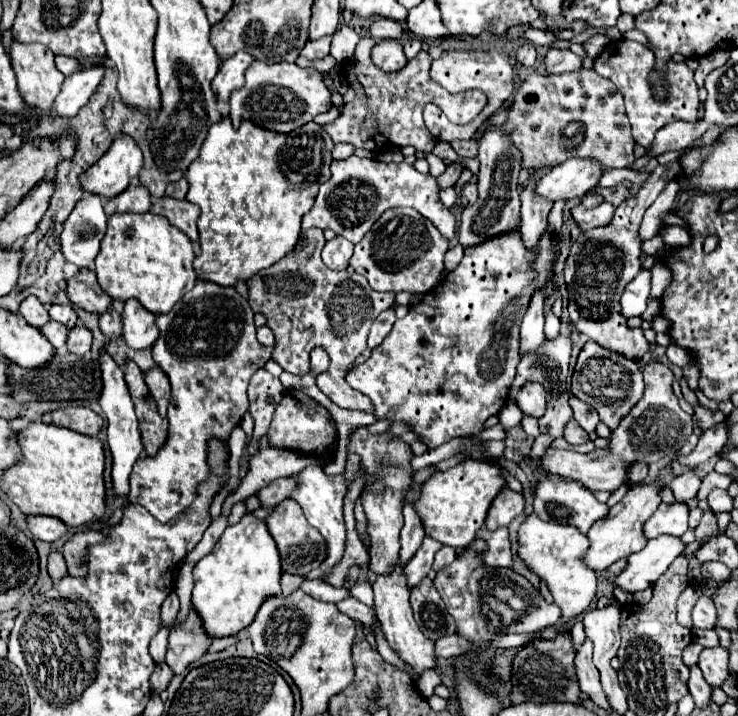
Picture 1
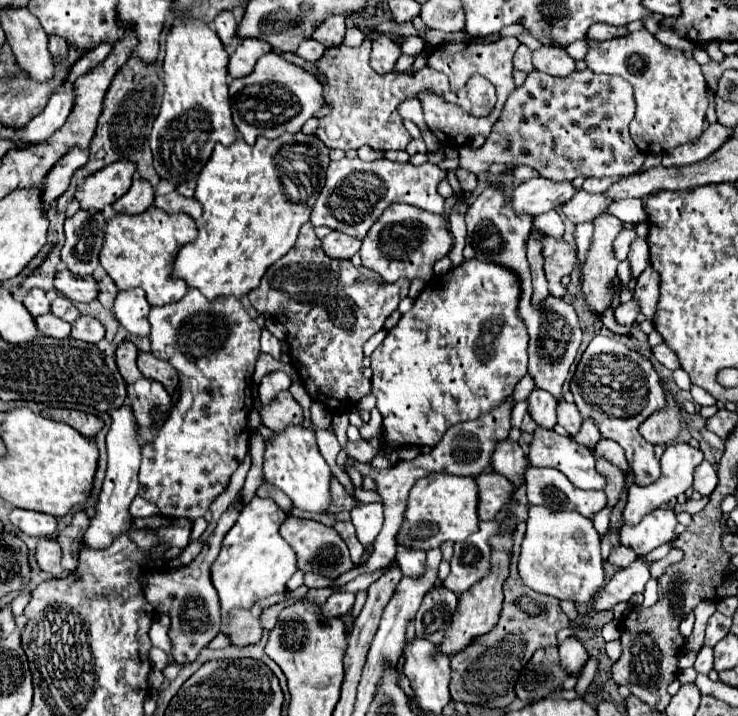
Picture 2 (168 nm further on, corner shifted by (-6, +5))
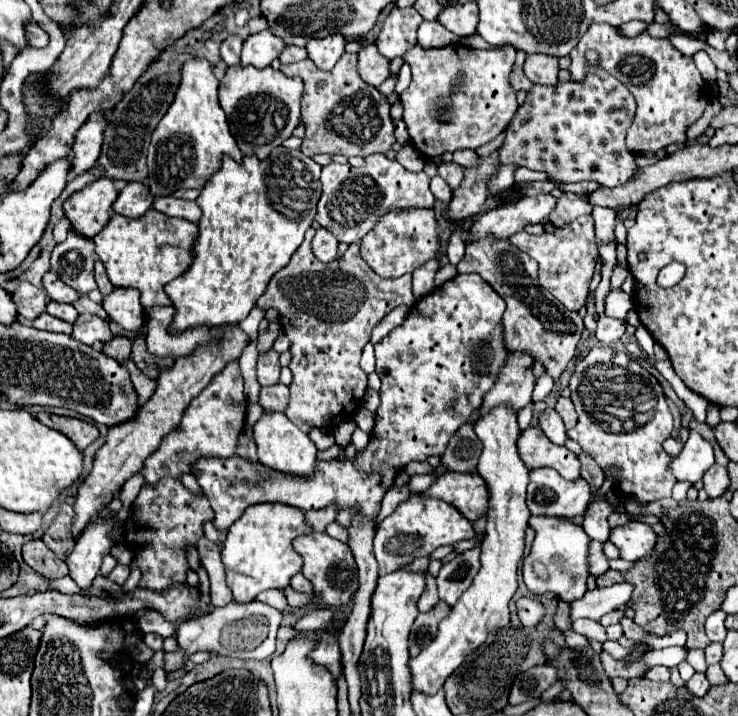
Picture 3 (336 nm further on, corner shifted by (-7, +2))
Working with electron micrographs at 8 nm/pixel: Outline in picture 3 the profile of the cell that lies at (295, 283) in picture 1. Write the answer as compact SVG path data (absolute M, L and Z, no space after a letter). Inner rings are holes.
M308 228L306 238L300 244L300 250L296 250L288 266L284 266L280 272L272 276L272 282L268 282L268 290L256 300L256 306L262 310L268 308L278 310L282 332L292 342L290 370L294 380L290 384L290 404L286 416L302 432L308 432L312 426L330 430L332 422L338 422L338 418L350 418L358 410L368 388L368 376L360 368L360 354L366 342L370 340L372 328L378 326L382 318L394 308L402 304L412 306L416 302L412 294L412 274L404 274L400 278L390 278L390 280L380 278L362 260L358 244L352 244L342 258L324 264L312 254L312 238L314 238L314 228Z

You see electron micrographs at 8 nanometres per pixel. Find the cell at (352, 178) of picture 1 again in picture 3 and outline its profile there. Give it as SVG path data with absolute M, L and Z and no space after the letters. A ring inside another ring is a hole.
M372 154L362 168L350 164L328 164L322 168L322 198L318 200L316 222L332 232L338 242L358 244L376 222L390 210L432 208L436 198L430 192L430 178L424 172L408 172L400 162L384 154Z

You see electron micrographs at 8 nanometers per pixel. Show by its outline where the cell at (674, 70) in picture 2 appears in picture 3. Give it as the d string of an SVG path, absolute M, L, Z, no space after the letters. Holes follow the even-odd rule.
M596 24L588 28L578 46L570 52L570 74L574 82L580 82L590 70L586 60L588 50L598 52L598 66L624 82L636 98L636 116L626 134L626 146L632 154L658 152L670 144L688 142L688 126L702 116L710 100L710 86L700 76L690 56L678 52L668 40L652 38L648 32L642 32L636 38L626 38L618 34L614 26Z

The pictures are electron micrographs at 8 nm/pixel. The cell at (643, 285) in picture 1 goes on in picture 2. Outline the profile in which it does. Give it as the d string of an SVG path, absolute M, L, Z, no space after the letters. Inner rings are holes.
M633 299L629 303L623 303L623 305L619 305L615 309L615 321L619 325L633 325L637 315L639 315L639 307L637 307L637 303Z

